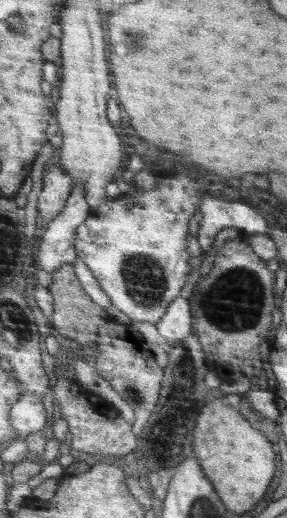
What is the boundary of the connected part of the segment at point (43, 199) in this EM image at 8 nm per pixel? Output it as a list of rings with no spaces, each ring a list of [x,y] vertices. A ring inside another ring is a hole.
[[[52,160],[45,168],[43,190],[38,197],[37,209],[41,217],[53,220],[66,207],[66,200],[73,191],[73,177],[66,168]]]

